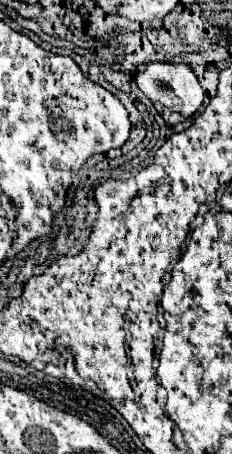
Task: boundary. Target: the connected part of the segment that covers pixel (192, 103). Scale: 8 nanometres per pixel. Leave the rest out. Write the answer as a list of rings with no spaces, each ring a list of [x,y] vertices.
[[[152,61],[146,65],[146,71],[142,71],[136,77],[138,89],[152,101],[156,111],[162,115],[162,119],[168,125],[176,125],[190,115],[194,115],[202,101],[204,101],[204,89],[198,83],[198,77],[194,69],[188,63],[164,63],[164,61]]]

